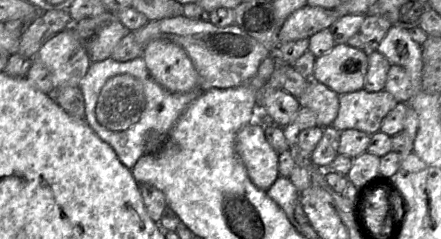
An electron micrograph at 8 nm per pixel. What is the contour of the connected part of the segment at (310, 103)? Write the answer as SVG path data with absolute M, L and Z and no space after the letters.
M311 80L304 92L297 97L301 107L311 109L319 127L331 126L339 110L339 95L324 84Z

